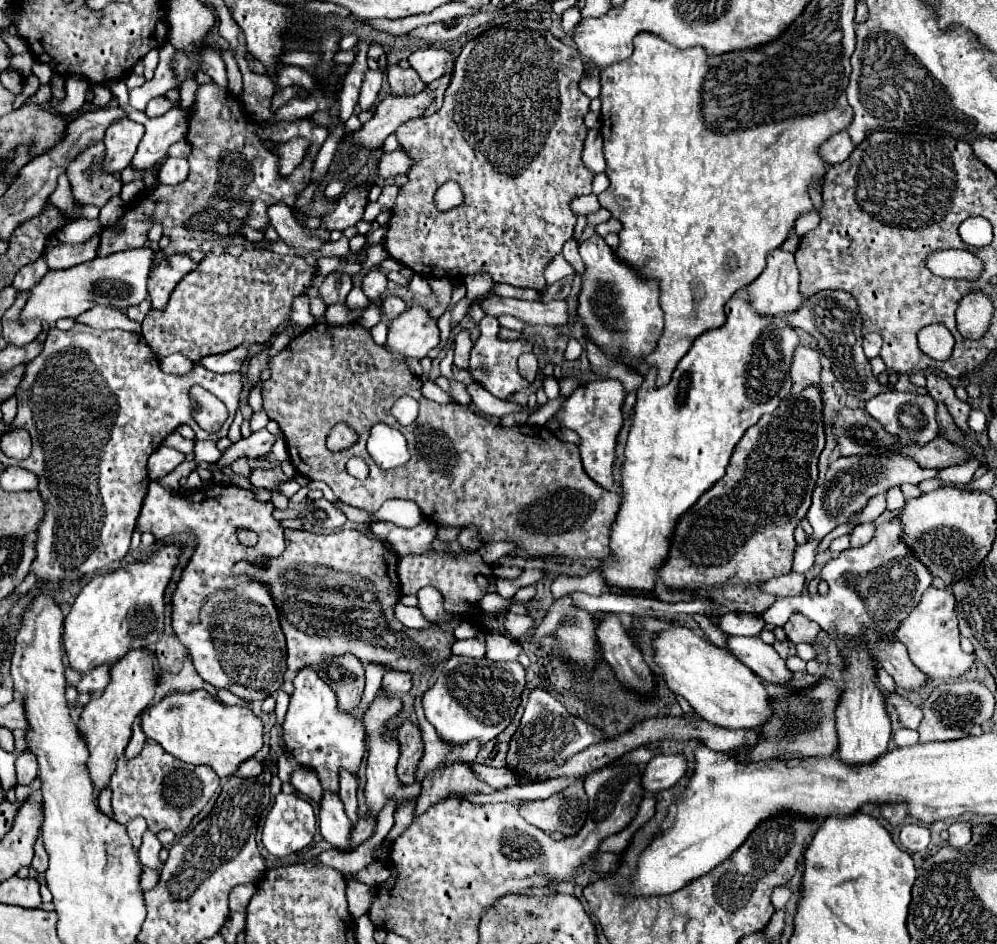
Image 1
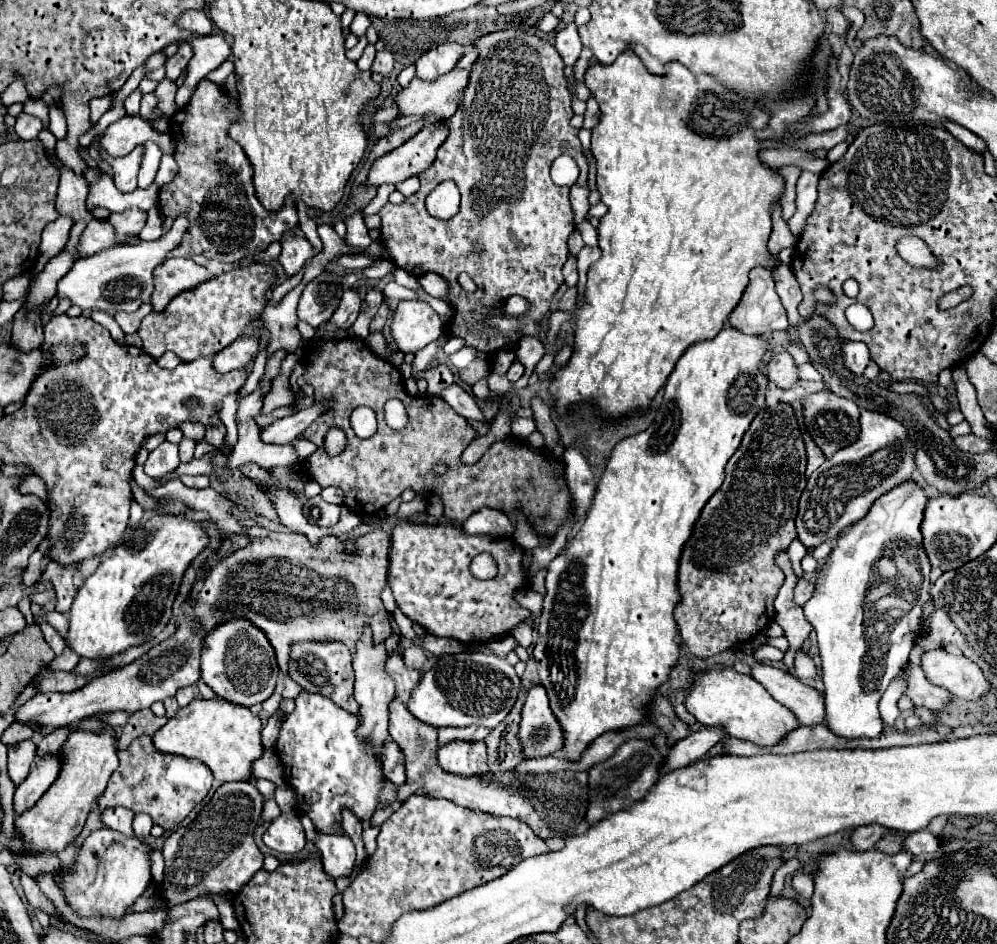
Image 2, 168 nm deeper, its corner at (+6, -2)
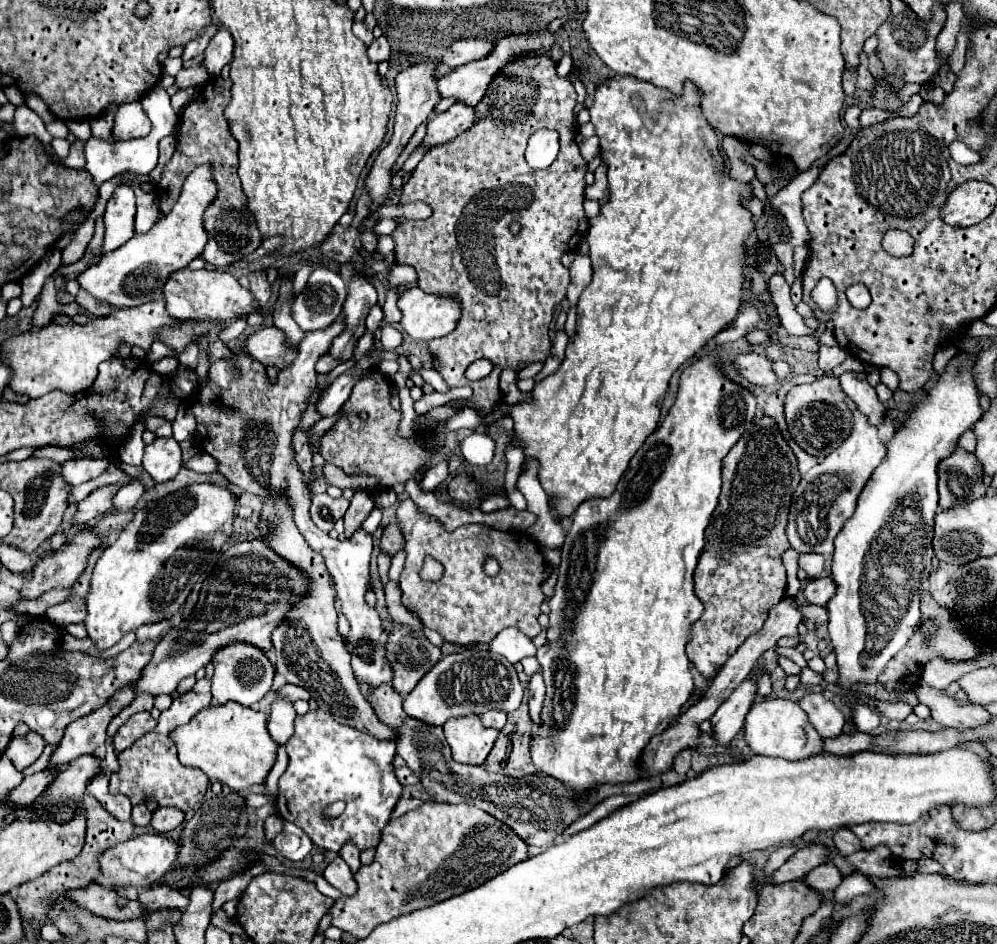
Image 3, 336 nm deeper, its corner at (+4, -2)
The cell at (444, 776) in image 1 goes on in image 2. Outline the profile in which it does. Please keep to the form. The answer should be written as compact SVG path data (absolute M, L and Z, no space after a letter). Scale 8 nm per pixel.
M453 740L439 748L439 766L459 776L481 776L489 772L487 746L483 740Z

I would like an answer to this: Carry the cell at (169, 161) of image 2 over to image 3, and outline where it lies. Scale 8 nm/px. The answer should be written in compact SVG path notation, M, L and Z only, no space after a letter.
M169 136L169 138L161 140L161 144L159 144L159 166L161 168L171 160L173 152L175 152L175 138Z

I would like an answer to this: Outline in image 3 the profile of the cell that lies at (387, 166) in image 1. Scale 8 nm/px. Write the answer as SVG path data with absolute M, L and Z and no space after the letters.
M453 104L449 110L435 114L433 120L427 124L427 136L419 148L431 150L435 146L447 144L449 140L457 138L461 132L471 128L473 124L473 108L465 104Z

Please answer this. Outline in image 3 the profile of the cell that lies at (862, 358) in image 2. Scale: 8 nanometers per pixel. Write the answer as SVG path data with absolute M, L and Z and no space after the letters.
M845 372L845 374L841 374L839 380L841 380L845 394L857 404L857 408L869 418L869 422L875 426L881 424L883 414L885 414L885 406L879 402L875 388L867 382L867 376Z

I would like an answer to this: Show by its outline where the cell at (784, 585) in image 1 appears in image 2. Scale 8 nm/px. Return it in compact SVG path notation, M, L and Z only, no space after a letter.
M799 578L797 586L795 586L795 604L803 606L813 596L813 590L815 590L813 582L807 582L805 578Z

